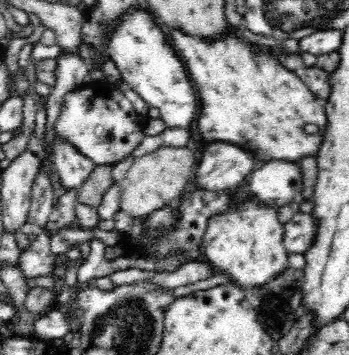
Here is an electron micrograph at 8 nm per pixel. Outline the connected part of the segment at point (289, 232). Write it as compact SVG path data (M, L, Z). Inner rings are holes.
M296 212L288 223L284 224L284 247L289 253L305 254L313 246L320 229L318 219L311 213Z

